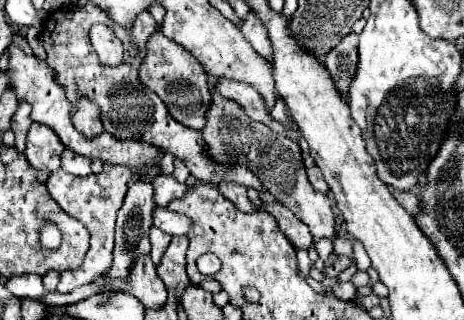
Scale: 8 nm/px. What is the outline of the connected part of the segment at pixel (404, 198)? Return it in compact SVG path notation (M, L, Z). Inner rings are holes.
M396 192L394 196L396 196L396 200L398 200L412 216L418 214L420 202L418 202L418 196L416 196L416 194L412 194L412 192Z

